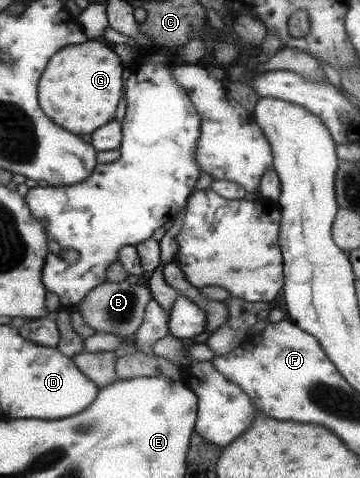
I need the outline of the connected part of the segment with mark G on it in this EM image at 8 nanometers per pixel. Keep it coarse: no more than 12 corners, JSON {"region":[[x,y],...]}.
{"region":[[103,40],[65,47],[39,81],[55,123],[93,134],[123,97]]}

